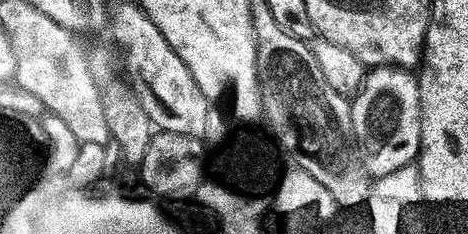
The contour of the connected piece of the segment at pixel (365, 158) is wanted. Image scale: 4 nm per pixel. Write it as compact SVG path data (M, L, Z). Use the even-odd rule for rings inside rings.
M402 68L371 69L351 106L352 134L358 159L373 181L417 163L422 142L422 102L420 81L411 71Z

